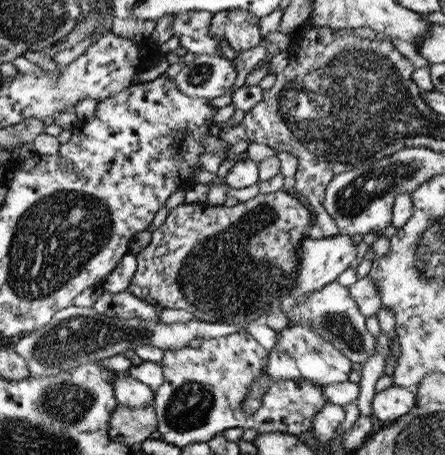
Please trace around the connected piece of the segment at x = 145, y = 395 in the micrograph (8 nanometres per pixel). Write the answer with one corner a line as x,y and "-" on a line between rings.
119,371
113,378
113,395
118,405
145,407
153,404
153,390
138,382
126,371

